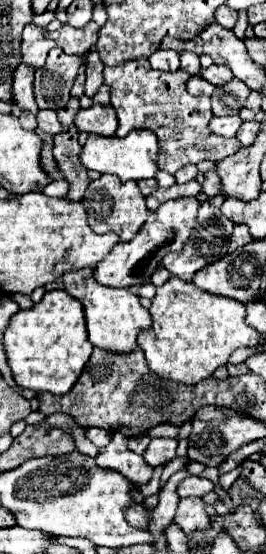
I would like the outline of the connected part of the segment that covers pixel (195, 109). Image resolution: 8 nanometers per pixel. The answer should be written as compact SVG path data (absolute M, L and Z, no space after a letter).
M147 59L127 61L117 67L105 67L105 83L111 85L111 105L117 111L119 129L117 137L125 137L133 129L149 129L159 141L159 167L167 173L179 171L187 163L199 161L223 161L241 149L239 139L225 139L209 131L209 121L213 117L209 97L193 97L187 93L185 83L189 79L187 71L155 71Z

